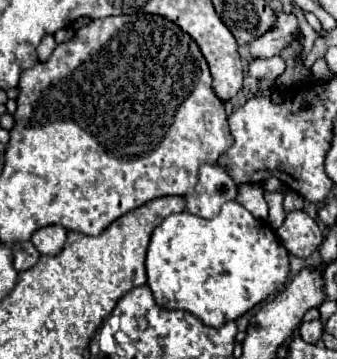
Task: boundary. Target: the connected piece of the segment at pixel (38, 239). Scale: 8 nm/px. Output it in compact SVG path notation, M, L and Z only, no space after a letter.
M46 226L46 228L36 230L32 236L32 244L36 246L36 250L48 256L58 254L64 242L66 242L66 230L62 226Z

